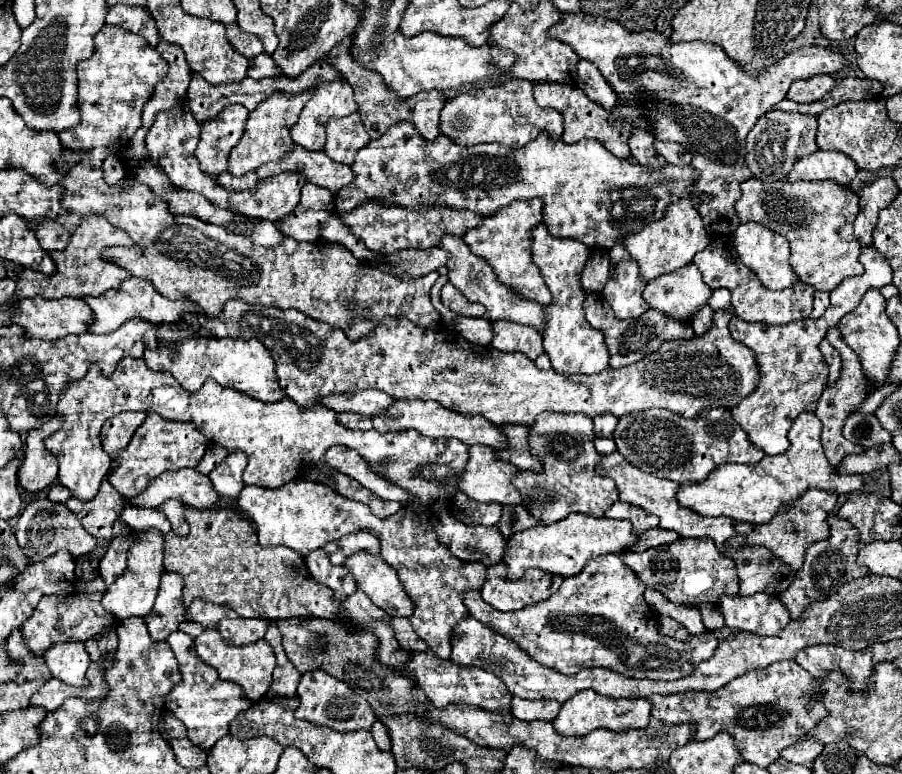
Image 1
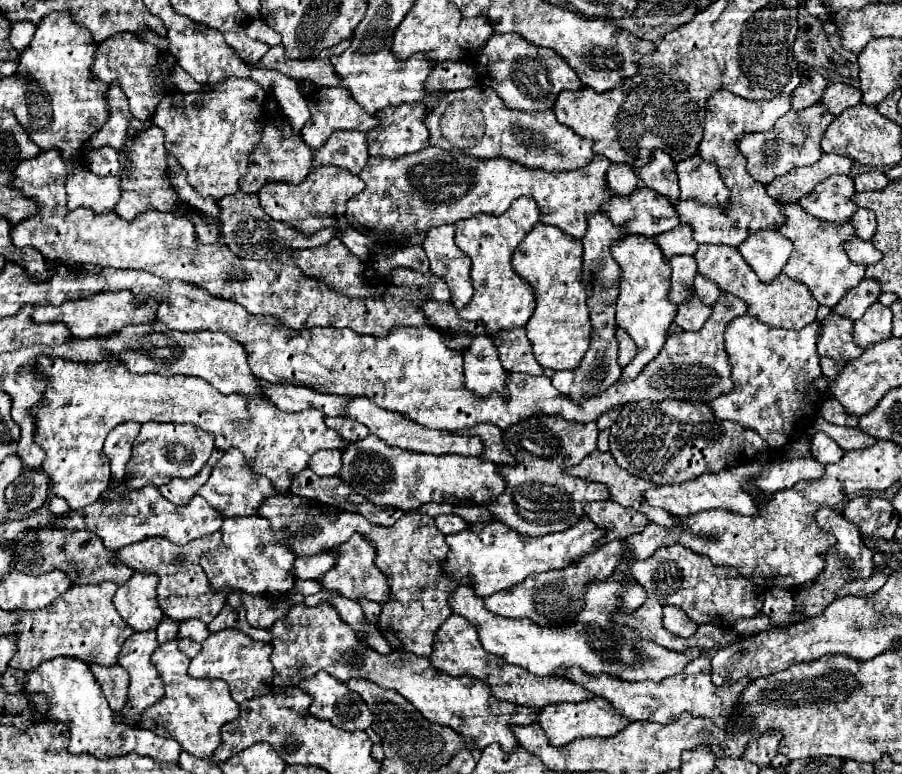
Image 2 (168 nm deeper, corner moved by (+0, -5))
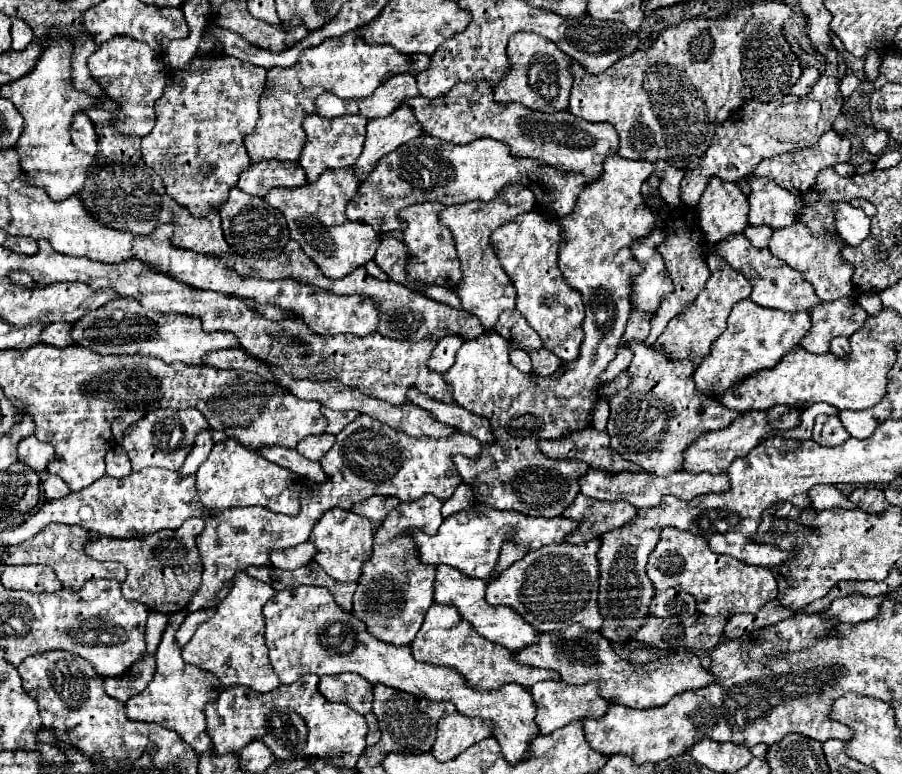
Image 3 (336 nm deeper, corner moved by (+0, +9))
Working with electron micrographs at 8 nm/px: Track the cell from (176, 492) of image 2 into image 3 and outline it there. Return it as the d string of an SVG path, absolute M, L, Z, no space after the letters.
M205 430L205 432L201 432L201 434L195 438L193 450L191 450L191 454L187 456L185 464L179 468L179 474L183 474L183 476L195 474L195 472L197 472L197 468L207 460L207 456L209 456L211 448L213 448L211 432L209 432L209 430Z

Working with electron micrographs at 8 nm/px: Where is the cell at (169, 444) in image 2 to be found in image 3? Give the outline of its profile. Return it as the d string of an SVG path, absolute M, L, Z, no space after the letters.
M195 408L189 410L151 410L147 412L139 422L135 422L121 446L127 452L133 470L141 470L147 466L157 466L157 468L167 468L167 470L179 470L181 464L185 462L187 454L191 452L191 446L195 444L195 436L203 430L209 430L207 418Z

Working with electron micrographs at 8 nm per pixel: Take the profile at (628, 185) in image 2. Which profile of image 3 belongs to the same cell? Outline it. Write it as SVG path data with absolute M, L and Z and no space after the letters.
M615 154L615 158L607 158L603 162L603 174L599 176L599 182L591 182L579 198L573 208L573 212L565 218L561 218L563 226L563 244L559 250L559 268L563 276L567 278L569 286L581 292L583 304L585 304L585 320L583 320L583 332L585 338L581 342L581 354L575 362L565 364L563 374L559 376L539 376L535 372L523 374L517 370L509 360L509 344L505 338L501 338L495 330L485 330L479 338L465 340L463 346L457 352L455 364L447 370L445 378L453 386L453 400L471 410L473 414L485 416L491 422L491 430L495 436L495 444L483 446L481 458L471 460L467 464L465 456L453 456L453 462L459 470L459 476L465 484L469 484L475 492L475 498L483 504L489 504L497 510L515 510L527 516L543 516L553 518L561 516L567 506L575 500L579 494L579 478L589 470L583 468L583 462L561 462L547 458L539 450L541 438L561 438L561 434L569 434L575 430L583 430L591 424L591 416L595 410L595 402L599 400L597 388L599 388L599 374L605 372L607 364L615 358L617 346L621 342L627 318L631 314L629 294L631 294L631 276L639 274L641 266L635 262L633 254L629 252L629 246L633 240L647 236L653 226L657 224L657 212L649 210L641 196L641 184L651 176L653 164L643 160L623 160Z

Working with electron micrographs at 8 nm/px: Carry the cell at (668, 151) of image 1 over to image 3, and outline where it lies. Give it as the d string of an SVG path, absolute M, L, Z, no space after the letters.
M719 178L709 180L697 206L701 212L699 226L711 244L727 234L743 232L747 226L749 202L747 196L739 192L737 182L719 182Z

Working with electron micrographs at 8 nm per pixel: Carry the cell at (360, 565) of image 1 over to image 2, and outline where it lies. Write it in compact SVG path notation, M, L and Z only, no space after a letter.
M353 534L345 544L333 548L333 552L337 552L337 562L329 572L323 574L321 578L323 588L339 592L341 596L351 600L367 598L373 602L383 602L387 598L387 578L373 564L375 548L361 534Z

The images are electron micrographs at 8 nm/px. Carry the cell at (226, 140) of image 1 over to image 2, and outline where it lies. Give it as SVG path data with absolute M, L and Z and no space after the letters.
M227 78L227 80L221 80L221 82L217 82L217 84L205 84L205 91L203 93L181 93L173 91L167 93L163 97L163 100L159 102L157 112L155 112L155 116L153 116L153 122L155 122L155 124L165 132L165 148L167 148L167 152L169 152L171 156L177 158L179 166L187 172L187 182L197 190L199 196L203 196L203 198L209 196L209 198L221 200L223 196L235 194L235 192L239 190L239 178L243 178L243 176L247 174L249 154L251 154L251 150L259 144L259 140L261 140L261 130L263 130L263 126L265 126L265 114L263 114L263 110L261 110L261 102L265 100L265 96L267 96L267 92L265 92L265 90L263 90L255 80L251 80L251 78Z

